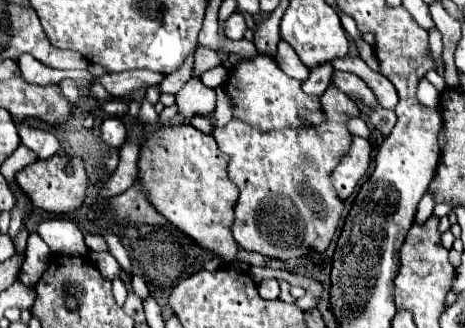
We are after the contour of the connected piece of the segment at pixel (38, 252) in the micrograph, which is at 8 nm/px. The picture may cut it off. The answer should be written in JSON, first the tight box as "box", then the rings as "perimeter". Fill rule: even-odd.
{"box":[19,232,51,288],"perimeter":[[[31,232],[29,240],[27,240],[27,246],[29,246],[29,254],[21,266],[21,272],[19,272],[19,282],[33,288],[41,274],[45,272],[47,264],[49,264],[49,256],[51,256],[51,250],[49,246],[41,240],[41,236],[37,232]]]}

